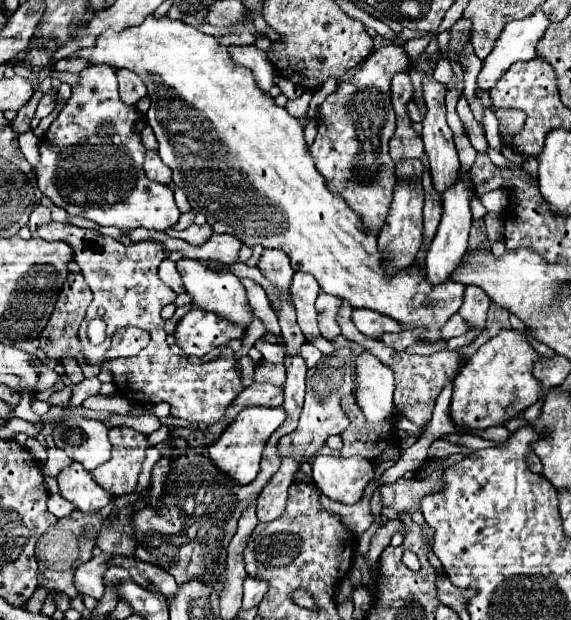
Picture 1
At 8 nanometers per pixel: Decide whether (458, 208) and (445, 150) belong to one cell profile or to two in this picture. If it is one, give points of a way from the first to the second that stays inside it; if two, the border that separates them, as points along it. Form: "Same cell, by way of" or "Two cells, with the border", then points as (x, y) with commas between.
Two cells, with the border (441, 195), (454, 183), (454, 180), (458, 175), (459, 169), (461, 168)

